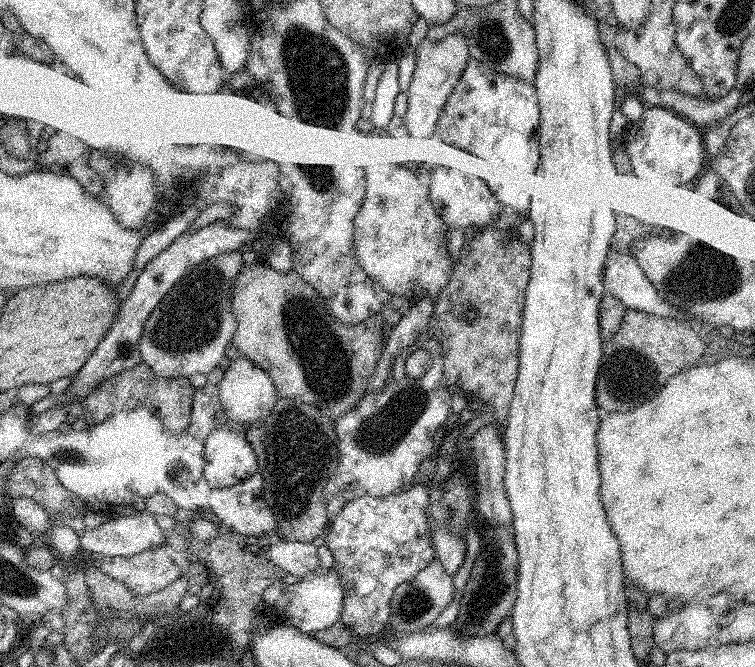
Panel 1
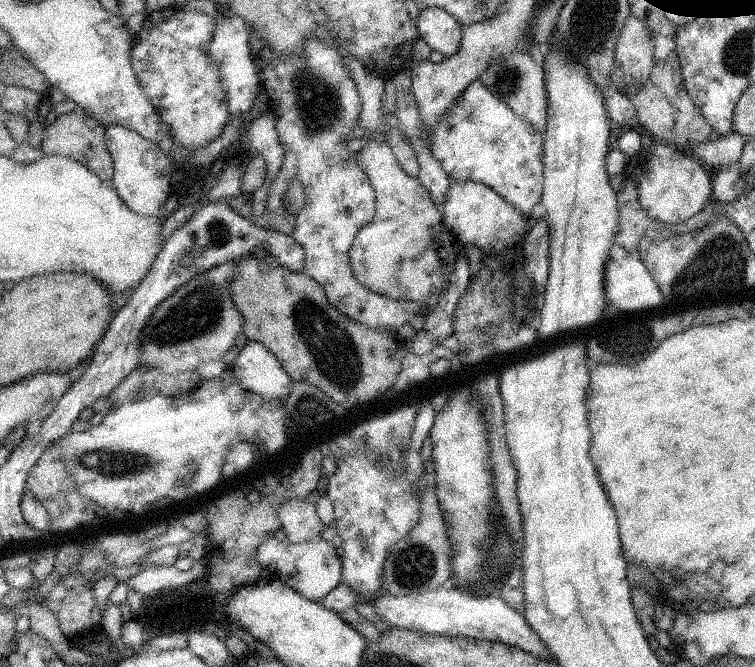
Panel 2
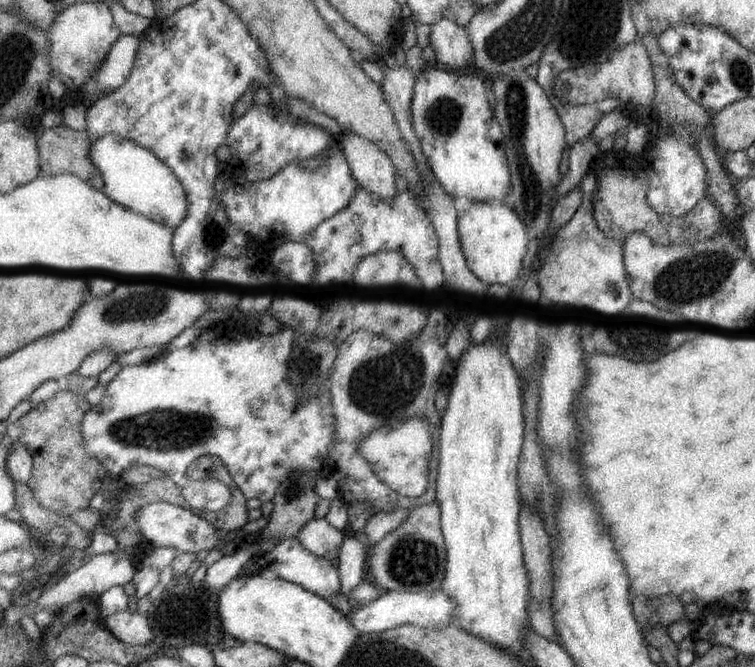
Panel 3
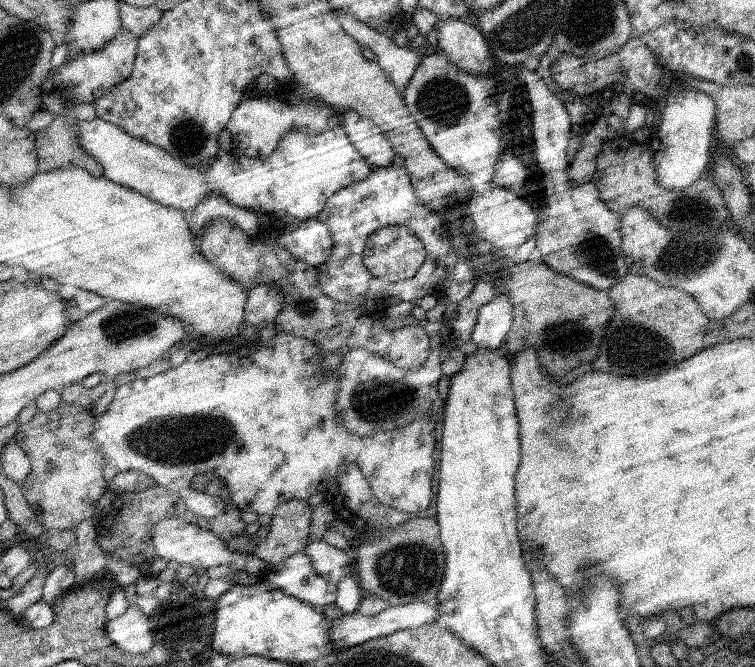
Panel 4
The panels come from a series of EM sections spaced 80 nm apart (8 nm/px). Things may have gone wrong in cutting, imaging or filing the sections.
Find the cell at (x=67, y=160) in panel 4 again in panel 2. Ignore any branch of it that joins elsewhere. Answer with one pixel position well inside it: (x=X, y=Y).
(x=75, y=136)

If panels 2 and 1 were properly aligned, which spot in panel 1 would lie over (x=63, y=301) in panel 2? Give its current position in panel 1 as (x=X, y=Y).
(x=56, y=311)

